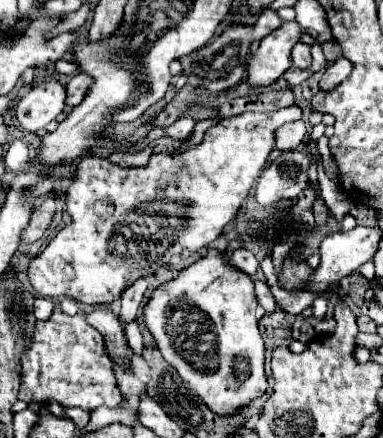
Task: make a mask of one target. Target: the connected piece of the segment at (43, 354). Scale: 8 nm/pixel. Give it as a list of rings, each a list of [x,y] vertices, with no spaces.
[[[60,303],[50,319],[36,321],[32,343],[22,353],[22,385],[18,399],[24,403],[56,401],[62,407],[94,411],[100,405],[116,407],[122,393],[116,385],[112,359],[104,349],[104,337],[84,321],[84,313],[74,317],[60,311]]]

